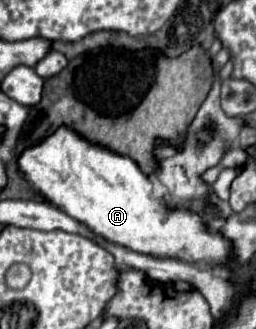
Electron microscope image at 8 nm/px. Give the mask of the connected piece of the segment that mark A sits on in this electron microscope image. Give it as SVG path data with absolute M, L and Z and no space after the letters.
M60 127L56 133L46 137L46 141L42 141L40 145L26 149L18 159L18 169L22 177L52 205L66 211L72 219L84 223L96 235L112 243L118 243L122 247L128 247L138 253L146 253L146 255L178 257L188 263L208 261L212 265L224 265L230 259L230 241L224 239L220 233L208 233L206 225L196 213L190 213L184 209L174 209L174 211L166 209L160 203L160 199L152 195L152 183L130 157L122 157L100 145L92 145L90 141L82 139L68 127Z

